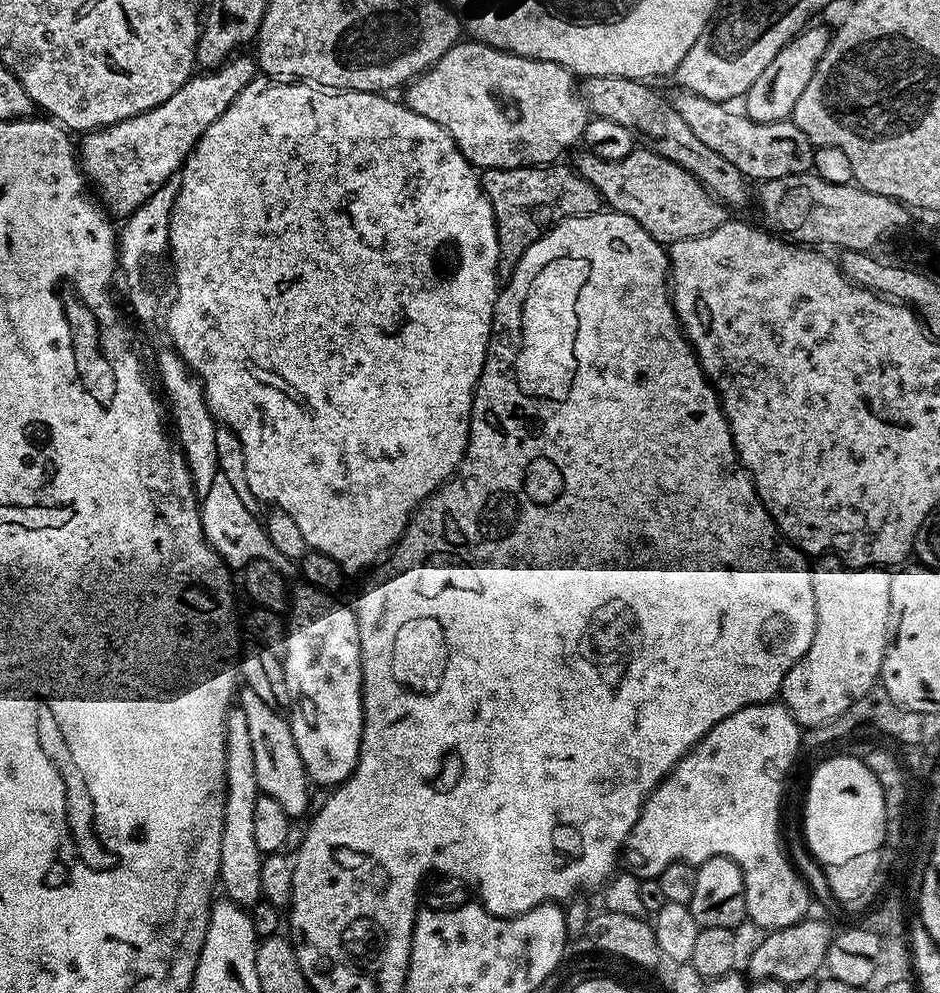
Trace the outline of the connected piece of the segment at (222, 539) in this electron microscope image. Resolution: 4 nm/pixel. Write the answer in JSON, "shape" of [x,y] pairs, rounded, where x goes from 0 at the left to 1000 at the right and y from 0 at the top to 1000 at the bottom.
{"shape":[[[241,476],[229,478],[227,488],[213,502],[213,525],[220,548],[246,575],[256,575],[269,565],[279,564],[286,566],[303,584],[318,579],[318,567],[293,553],[282,529],[268,518],[248,485],[241,480]]]}

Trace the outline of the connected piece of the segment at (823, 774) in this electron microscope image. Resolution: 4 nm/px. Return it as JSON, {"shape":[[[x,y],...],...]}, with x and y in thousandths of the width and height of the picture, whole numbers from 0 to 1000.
{"shape":[[[885,761],[865,775],[860,807],[853,817],[853,833],[860,857],[877,872],[926,860],[941,849],[944,820],[939,794],[915,761]]]}

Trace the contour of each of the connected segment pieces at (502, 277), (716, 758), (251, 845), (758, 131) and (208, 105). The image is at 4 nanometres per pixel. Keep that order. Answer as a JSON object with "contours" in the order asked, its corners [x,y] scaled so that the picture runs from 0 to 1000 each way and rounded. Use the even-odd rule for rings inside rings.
{"contours":[[[[593,163],[590,165],[580,165],[569,169],[516,169],[510,174],[511,187],[517,196],[521,207],[526,211],[526,220],[528,221],[528,235],[530,236],[530,268],[528,269],[528,281],[532,284],[539,284],[545,279],[545,273],[551,268],[551,264],[555,260],[555,256],[560,256],[560,252],[564,252],[564,248],[568,248],[568,244],[572,244],[572,240],[577,240],[583,233],[594,224],[601,222],[603,218],[606,220],[623,220],[628,216],[639,212],[640,202],[636,191],[632,191],[632,187],[628,187],[628,183],[623,183],[623,179],[619,179],[613,173],[612,168],[600,166],[600,163]]],[[[818,707],[815,709],[799,709],[772,723],[768,727],[760,730],[752,739],[750,739],[736,754],[731,757],[718,771],[715,776],[707,781],[698,795],[689,801],[689,807],[681,818],[679,828],[674,828],[674,836],[670,836],[666,857],[662,862],[662,870],[667,877],[671,878],[681,886],[699,885],[719,866],[728,866],[731,870],[744,871],[751,868],[752,865],[760,864],[762,861],[771,862],[779,865],[791,881],[791,902],[793,916],[795,925],[805,931],[812,937],[823,935],[835,935],[841,931],[848,931],[861,921],[860,904],[862,906],[862,895],[856,889],[855,883],[847,876],[835,851],[832,849],[832,817],[830,818],[830,805],[834,802],[834,784],[838,781],[838,776],[843,773],[843,768],[847,765],[847,760],[853,757],[853,733],[847,728],[841,718],[835,713],[833,708]]],[[[253,711],[244,713],[238,735],[240,753],[240,781],[237,812],[236,845],[233,856],[233,893],[237,901],[256,913],[267,913],[278,905],[278,872],[281,860],[274,856],[270,845],[270,815],[277,801],[267,753],[266,735],[263,734],[262,717]]],[[[719,91],[713,97],[717,111],[726,117],[730,127],[755,151],[763,152],[768,159],[800,183],[812,183],[850,174],[863,172],[867,148],[853,131],[840,121],[828,124],[802,124],[796,117],[783,113],[774,113],[773,106],[765,101],[747,99],[737,93]],[[804,181],[804,182],[803,182]]],[[[248,54],[240,63],[232,68],[214,72],[205,75],[195,87],[174,105],[161,109],[159,113],[147,115],[143,119],[134,119],[115,129],[104,129],[101,133],[90,133],[83,141],[83,160],[85,170],[89,173],[89,180],[95,182],[100,190],[100,196],[107,206],[120,219],[135,220],[139,218],[164,191],[173,185],[180,184],[196,167],[196,162],[204,154],[204,148],[213,142],[215,135],[231,119],[249,103],[254,93],[261,92],[268,81],[268,76],[273,76],[271,59],[267,55]]]]}

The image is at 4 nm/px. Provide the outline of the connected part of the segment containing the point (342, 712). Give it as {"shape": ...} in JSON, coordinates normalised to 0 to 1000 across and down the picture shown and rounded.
{"shape":[[[320,590],[309,604],[304,639],[300,654],[304,695],[309,699],[309,728],[313,751],[321,763],[328,784],[336,792],[361,792],[379,773],[383,762],[387,712],[385,711],[385,663],[379,617],[352,599],[331,590]]]}

